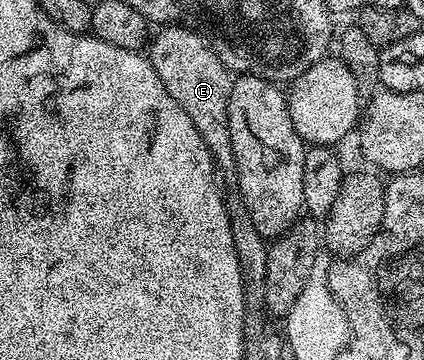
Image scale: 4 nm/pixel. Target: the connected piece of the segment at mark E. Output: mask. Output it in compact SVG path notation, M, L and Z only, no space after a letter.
M169 23L152 38L147 49L147 57L153 70L159 75L163 87L187 111L191 123L205 140L209 153L213 156L216 172L219 174L219 185L223 190L225 210L229 216L231 227L231 243L235 247L235 255L239 259L239 271L243 279L245 300L250 306L260 306L264 299L264 284L267 280L267 239L259 235L255 223L251 223L251 215L247 215L247 207L241 202L239 177L235 167L235 155L231 151L231 135L227 123L227 99L231 84L230 70L217 58L212 45L200 32L181 23Z

